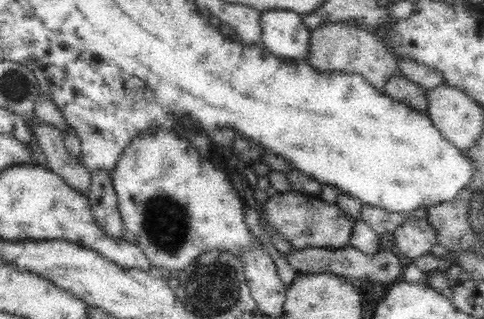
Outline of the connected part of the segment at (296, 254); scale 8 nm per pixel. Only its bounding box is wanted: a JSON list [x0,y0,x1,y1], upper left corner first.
[283,247,408,286]

